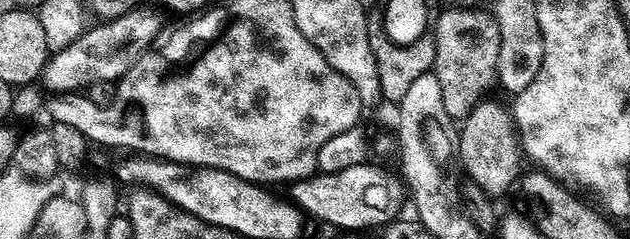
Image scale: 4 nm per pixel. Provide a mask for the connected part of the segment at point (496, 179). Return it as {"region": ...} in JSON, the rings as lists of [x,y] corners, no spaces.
{"region":[[[483,98],[479,101],[465,120],[461,121],[458,158],[473,183],[479,184],[485,192],[497,194],[504,191],[514,179],[519,179],[523,171],[524,153],[518,139],[518,129],[514,127],[511,109],[507,105],[505,108],[498,100],[490,99]]]}

